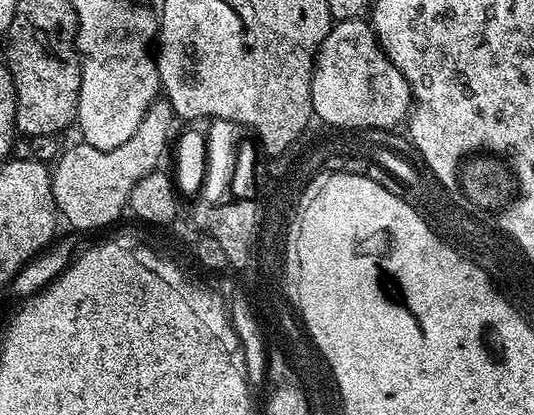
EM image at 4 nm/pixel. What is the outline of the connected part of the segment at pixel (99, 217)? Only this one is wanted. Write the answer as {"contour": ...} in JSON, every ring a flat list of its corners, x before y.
{"contour":[[157,100,142,116,138,132,134,132,126,144,118,144,118,148,109,150,79,144,70,147,65,154,63,151,50,170,52,195,59,217,63,221,65,218,76,230,100,230,118,221,120,213,125,213,134,184,161,165,160,157,164,154,172,122,174,115,171,104,167,100]]}

